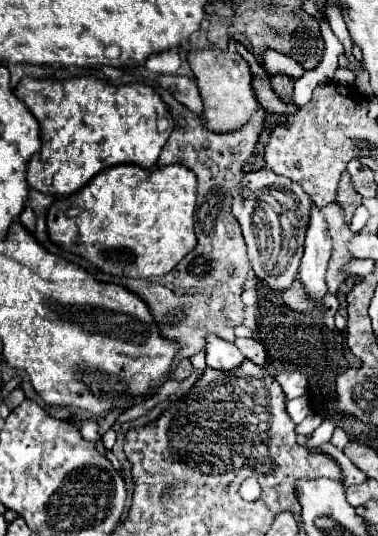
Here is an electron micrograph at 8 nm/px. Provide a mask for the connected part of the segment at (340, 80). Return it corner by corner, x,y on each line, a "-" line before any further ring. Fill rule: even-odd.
337,67
333,81
335,81
337,85
353,85
355,75
351,75
351,71
349,71
349,69
345,69
345,67

